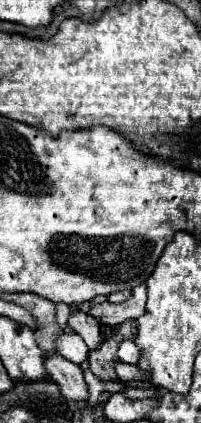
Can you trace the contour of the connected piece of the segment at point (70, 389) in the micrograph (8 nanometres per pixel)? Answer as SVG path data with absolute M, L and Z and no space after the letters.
M49 354L45 356L45 370L65 398L87 400L87 386L77 364L65 360L61 354Z

